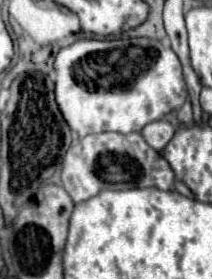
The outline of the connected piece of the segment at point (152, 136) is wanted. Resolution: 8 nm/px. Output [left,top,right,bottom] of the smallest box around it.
[141,121,175,151]

